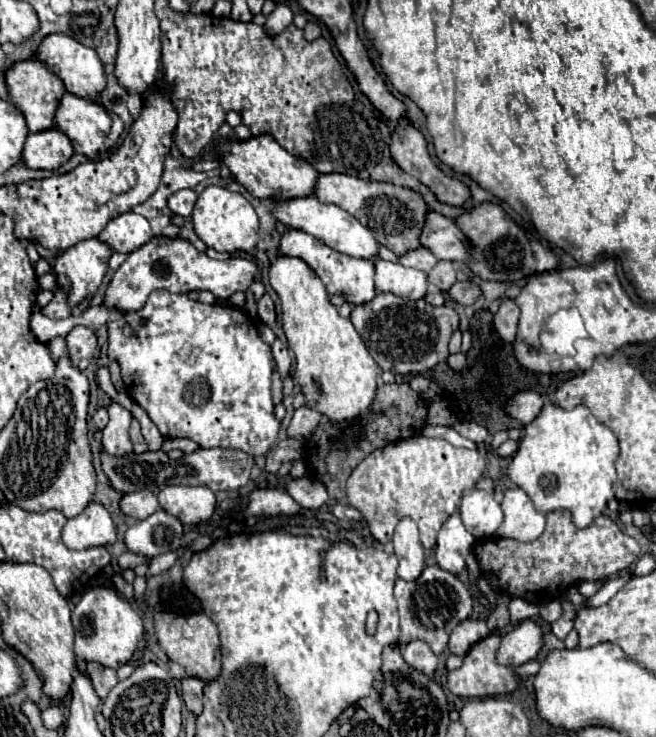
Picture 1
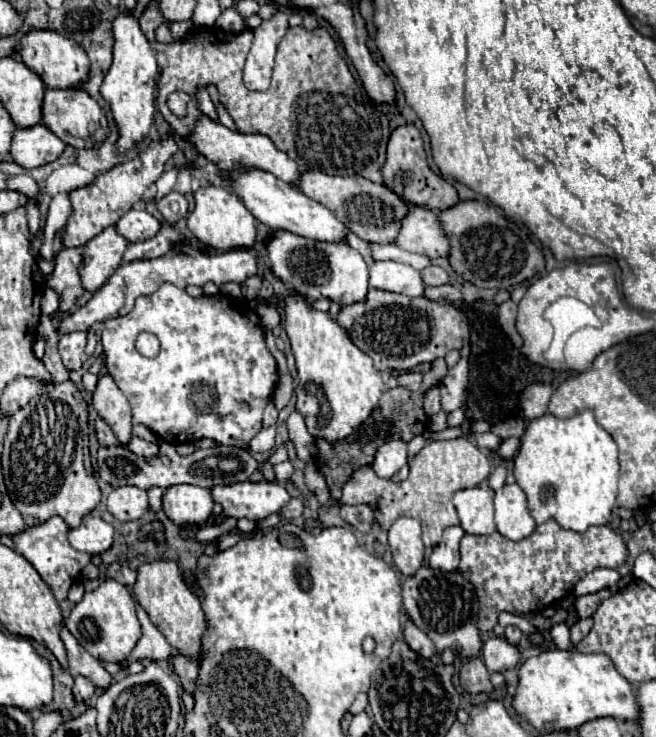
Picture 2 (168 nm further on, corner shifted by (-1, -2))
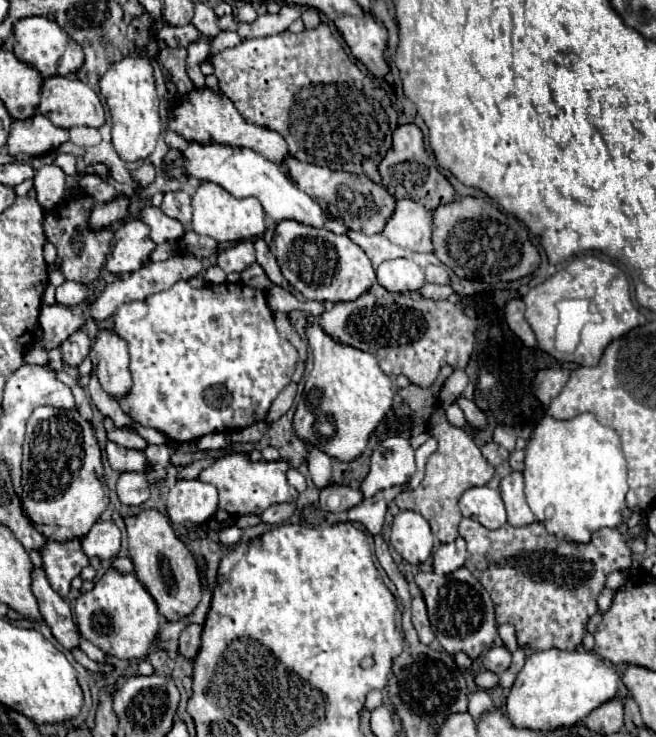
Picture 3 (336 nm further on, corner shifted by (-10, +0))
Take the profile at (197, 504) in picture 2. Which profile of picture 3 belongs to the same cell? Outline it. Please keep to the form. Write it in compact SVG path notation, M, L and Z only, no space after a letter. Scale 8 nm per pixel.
M199 479L177 481L167 497L167 515L173 524L202 524L217 511L217 489Z

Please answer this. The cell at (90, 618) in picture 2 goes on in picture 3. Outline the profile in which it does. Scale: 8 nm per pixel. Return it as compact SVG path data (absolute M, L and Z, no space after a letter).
M109 569L93 587L93 591L83 593L75 603L75 623L81 637L89 639L107 655L117 659L143 659L149 647L155 643L161 613L155 599L143 587L135 573L121 573L119 569Z

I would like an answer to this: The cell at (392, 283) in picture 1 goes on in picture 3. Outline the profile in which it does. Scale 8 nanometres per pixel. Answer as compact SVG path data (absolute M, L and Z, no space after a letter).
M393 259L377 267L377 281L387 291L419 291L425 283L423 269L411 259Z

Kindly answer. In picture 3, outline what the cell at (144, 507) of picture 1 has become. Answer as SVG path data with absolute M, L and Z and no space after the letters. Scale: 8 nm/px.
M125 471L117 479L117 495L125 505L141 505L149 499L149 483L145 473Z

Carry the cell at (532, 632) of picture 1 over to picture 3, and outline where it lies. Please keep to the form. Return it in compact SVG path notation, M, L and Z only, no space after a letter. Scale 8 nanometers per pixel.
M491 647L485 655L483 655L483 667L487 671L493 671L493 673L503 673L509 665L511 665L511 653L505 649L505 647Z

